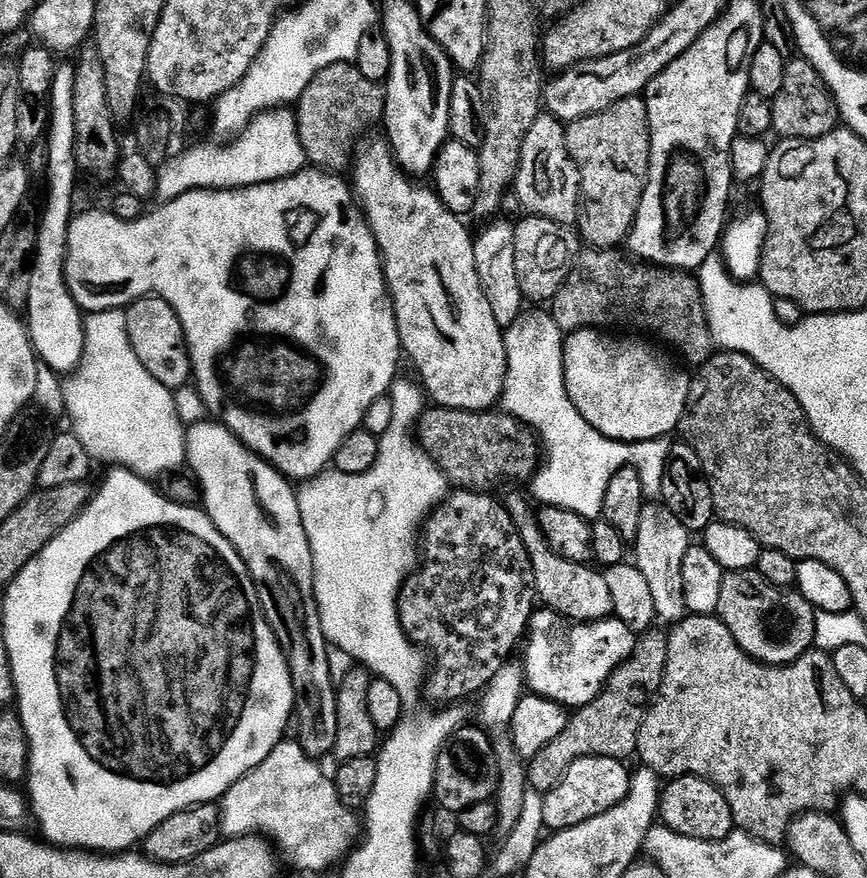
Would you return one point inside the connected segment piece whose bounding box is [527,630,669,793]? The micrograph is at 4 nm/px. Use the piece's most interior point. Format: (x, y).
(608, 726)

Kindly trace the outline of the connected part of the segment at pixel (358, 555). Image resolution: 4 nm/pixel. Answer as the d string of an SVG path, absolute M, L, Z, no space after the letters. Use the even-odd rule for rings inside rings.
M397 378L392 381L390 389L390 397L393 402L393 421L382 436L380 442L380 454L378 462L370 470L366 470L366 474L342 474L335 470L325 471L314 480L309 480L299 489L300 497L300 513L302 514L302 526L306 526L306 538L310 542L310 550L314 558L314 566L316 567L316 601L318 602L318 610L320 611L320 621L322 622L322 630L324 637L330 641L334 647L341 647L350 654L357 665L363 666L373 677L390 682L390 686L394 686L398 690L398 694L407 697L412 691L419 689L422 684L421 676L425 671L424 664L420 660L412 660L412 655L418 652L415 644L409 640L407 634L402 630L400 625L400 615L398 614L397 600L400 599L400 589L404 587L405 580L408 579L410 573L417 567L418 554L414 552L414 544L418 542L418 533L421 531L425 520L432 514L433 508L437 508L439 504L443 504L450 492L450 481L445 476L435 460L424 451L423 447L411 436L412 427L421 423L422 417L426 412L425 393L422 391L419 383L411 384L408 380Z

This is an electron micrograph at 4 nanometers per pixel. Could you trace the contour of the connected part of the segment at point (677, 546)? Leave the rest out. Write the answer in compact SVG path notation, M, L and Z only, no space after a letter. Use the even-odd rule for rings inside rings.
M645 503L634 543L636 557L634 563L642 570L654 597L657 617L661 621L679 622L689 615L688 602L684 593L683 562L690 547L690 529L666 506L659 503Z

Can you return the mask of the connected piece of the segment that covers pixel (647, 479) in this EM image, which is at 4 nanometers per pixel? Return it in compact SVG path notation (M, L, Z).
M525 310L504 332L506 346L506 378L504 379L504 395L502 408L507 415L512 416L521 424L528 425L538 437L542 445L542 452L546 459L541 463L530 487L536 491L535 499L541 500L541 505L550 508L561 508L573 512L592 522L603 513L604 499L611 479L624 465L639 469L645 493L652 496L661 491L664 477L664 466L654 460L655 445L651 441L636 441L635 444L625 444L619 440L611 440L603 436L574 406L570 394L566 390L564 377L564 341L566 333L560 329L558 322L554 322L551 311L531 312Z

